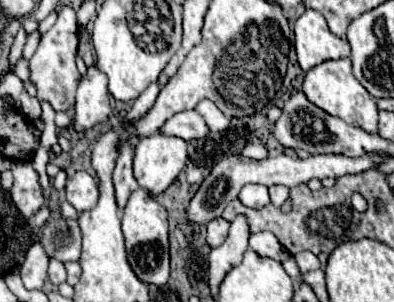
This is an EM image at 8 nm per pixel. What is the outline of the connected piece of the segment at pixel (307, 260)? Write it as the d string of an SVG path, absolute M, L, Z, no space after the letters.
M302 251L302 253L294 255L294 259L296 259L296 263L298 263L302 275L308 273L308 271L312 271L312 269L318 269L318 267L320 267L318 257L316 257L314 253L308 253L308 251Z

